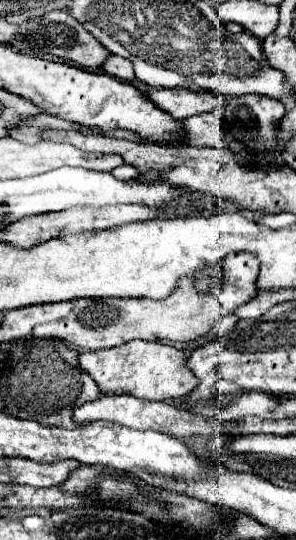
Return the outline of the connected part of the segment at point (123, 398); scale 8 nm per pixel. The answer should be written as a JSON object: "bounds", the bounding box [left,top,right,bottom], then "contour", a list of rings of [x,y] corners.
{"bounds":[74,394,244,438],"contour":[[[120,394],[120,396],[102,396],[94,402],[88,402],[80,408],[74,410],[74,420],[76,422],[94,422],[94,420],[112,420],[118,424],[124,424],[128,428],[134,430],[156,430],[162,434],[172,434],[174,438],[190,438],[196,434],[242,434],[244,430],[244,422],[232,422],[232,424],[222,424],[218,420],[212,422],[212,418],[204,418],[204,416],[196,416],[188,410],[180,410],[174,408],[170,404],[164,402],[148,402],[130,394]]]}

